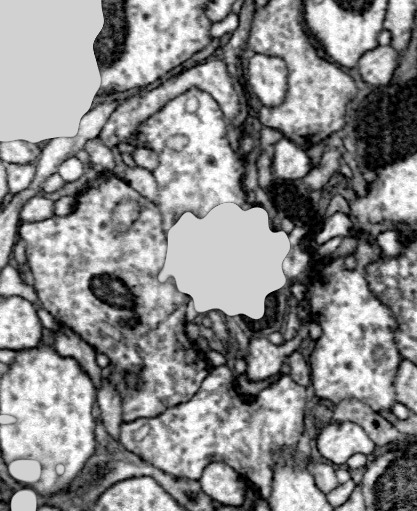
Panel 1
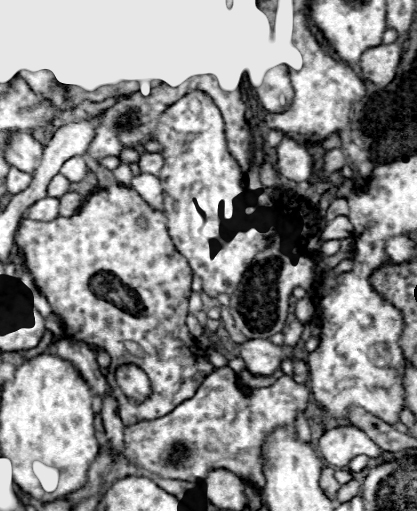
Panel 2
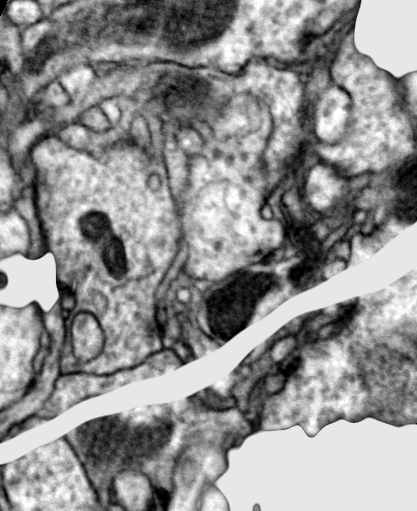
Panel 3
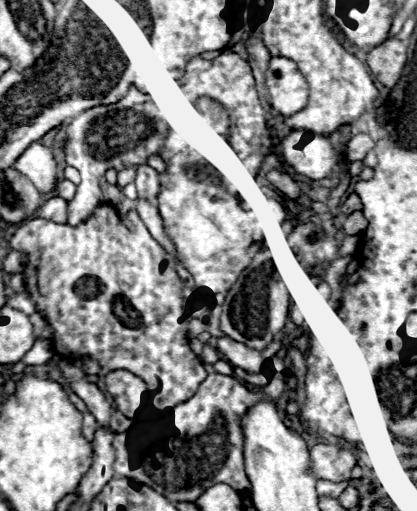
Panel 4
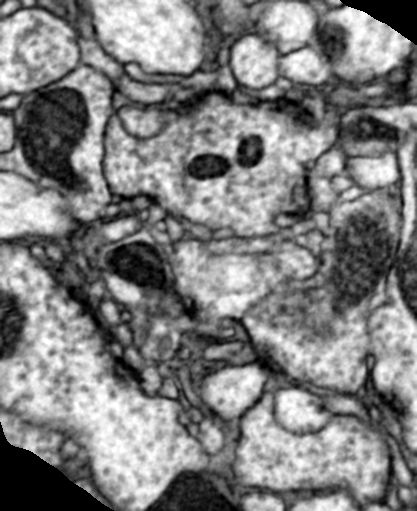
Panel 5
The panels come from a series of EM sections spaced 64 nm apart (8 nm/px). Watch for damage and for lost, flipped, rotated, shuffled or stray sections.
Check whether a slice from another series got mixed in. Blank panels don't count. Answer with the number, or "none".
none

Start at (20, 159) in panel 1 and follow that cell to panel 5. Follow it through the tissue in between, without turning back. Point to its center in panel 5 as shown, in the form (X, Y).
(372, 174)

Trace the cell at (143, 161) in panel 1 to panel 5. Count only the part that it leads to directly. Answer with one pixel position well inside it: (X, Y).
(293, 260)

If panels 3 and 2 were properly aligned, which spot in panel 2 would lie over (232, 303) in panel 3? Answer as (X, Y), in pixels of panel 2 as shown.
(257, 297)

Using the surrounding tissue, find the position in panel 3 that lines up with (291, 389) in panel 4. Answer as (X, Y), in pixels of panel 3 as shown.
(247, 421)

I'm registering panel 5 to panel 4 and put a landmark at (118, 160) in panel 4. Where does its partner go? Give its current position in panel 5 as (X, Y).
(338, 247)

